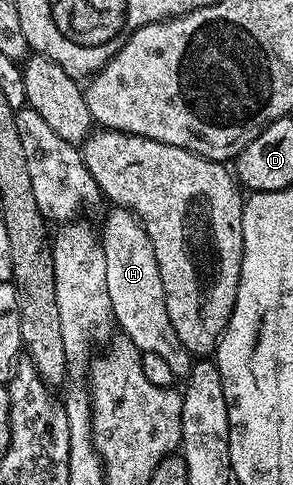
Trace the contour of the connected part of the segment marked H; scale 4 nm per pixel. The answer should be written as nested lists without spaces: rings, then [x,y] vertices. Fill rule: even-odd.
[[[119,206],[104,220],[102,243],[106,258],[106,290],[110,294],[110,306],[119,331],[127,336],[141,353],[158,354],[166,361],[176,378],[187,377],[194,357],[178,342],[174,326],[170,326],[170,314],[166,314],[166,298],[162,290],[162,278],[158,270],[158,258],[154,258],[154,246],[140,224],[135,212]]]

